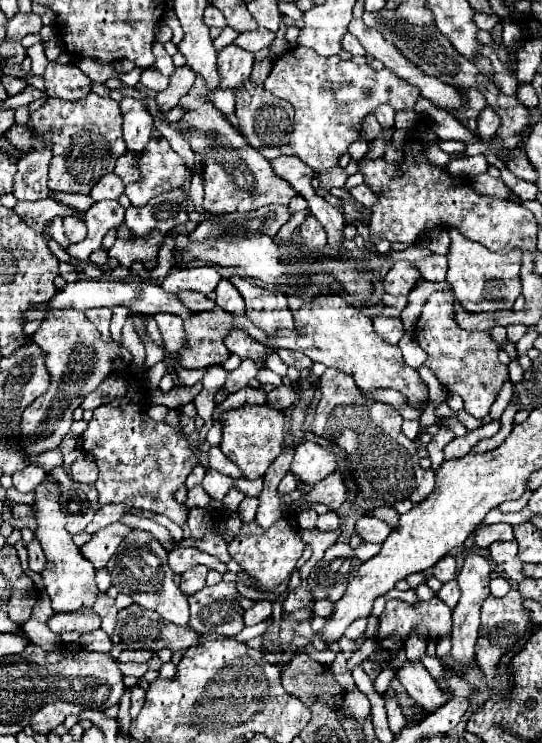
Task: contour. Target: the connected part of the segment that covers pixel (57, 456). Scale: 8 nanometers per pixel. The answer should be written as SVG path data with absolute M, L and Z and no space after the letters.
M57 447L57 449L53 449L53 451L47 451L47 453L41 453L41 455L33 457L31 461L33 461L35 465L43 467L45 471L49 471L49 469L53 469L53 467L61 467L61 465L63 465L63 455L61 455L61 449Z

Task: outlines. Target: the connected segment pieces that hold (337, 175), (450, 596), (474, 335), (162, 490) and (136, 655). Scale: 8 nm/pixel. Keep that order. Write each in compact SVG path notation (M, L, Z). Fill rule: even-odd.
M335 167L331 171L325 171L325 173L319 173L319 185L321 189L329 191L333 187L343 187L345 181L347 181L347 171L343 171L343 167ZM345 173L345 175L343 175Z
M457 581L445 583L437 595L439 595L451 609L455 609L455 605L457 605L457 601L459 601L459 587L457 587Z
M441 289L431 293L415 323L415 333L417 333L419 345L427 351L425 365L435 373L439 383L449 393L463 397L465 411L469 415L481 419L489 413L505 381L509 381L509 371L507 371L507 365L499 363L497 359L499 345L489 331L467 333L467 329L459 329L459 325L455 325L453 301L455 297L451 289Z
M137 377L127 379L127 393L119 399L113 399L93 411L93 419L89 421L81 441L83 441L83 451L89 453L97 467L99 467L99 477L95 481L97 493L99 493L99 503L123 503L131 505L135 509L151 511L151 513L161 513L167 515L173 523L183 527L187 523L187 507L179 505L175 501L175 491L185 483L187 475L193 471L195 465L199 465L199 457L195 455L191 443L179 435L179 431L163 421L153 421L147 415L147 383Z
M123 651L119 655L119 661L127 663L127 661L133 661L133 663L147 663L155 653L151 651Z

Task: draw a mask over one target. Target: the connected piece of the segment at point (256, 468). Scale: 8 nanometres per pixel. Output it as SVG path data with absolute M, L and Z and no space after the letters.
M241 405L237 409L223 411L219 421L223 425L223 439L219 447L225 457L245 473L245 479L263 477L275 457L283 453L281 443L285 439L285 417L281 411L275 411L267 405Z

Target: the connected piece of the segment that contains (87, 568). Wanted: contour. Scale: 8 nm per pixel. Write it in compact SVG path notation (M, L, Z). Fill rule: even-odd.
M45 477L45 481L35 489L37 497L33 503L37 521L39 521L39 529L35 537L39 539L45 551L45 557L47 557L47 567L41 573L41 577L45 581L45 591L51 597L53 611L55 613L75 613L81 609L91 609L99 595L99 589L95 583L93 565L87 559L83 559L79 547L71 541L71 535L65 529L65 515L61 515L61 507L59 507L61 491L53 483L55 483L53 477Z

